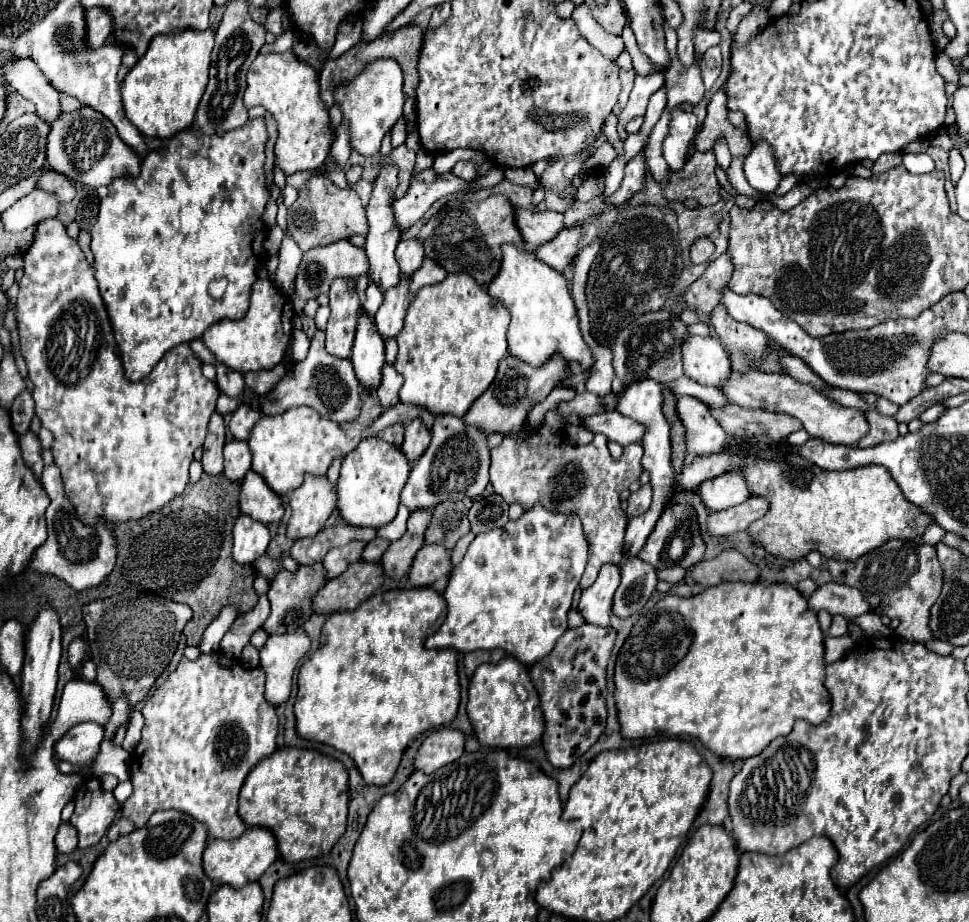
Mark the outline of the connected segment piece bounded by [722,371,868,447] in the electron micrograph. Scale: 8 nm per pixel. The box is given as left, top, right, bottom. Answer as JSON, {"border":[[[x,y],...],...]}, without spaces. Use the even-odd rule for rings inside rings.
{"border":[[[760,371],[760,373],[748,373],[748,377],[740,377],[738,373],[732,373],[728,383],[722,385],[722,393],[740,407],[792,415],[802,421],[802,425],[810,437],[822,439],[826,443],[858,447],[858,441],[868,433],[868,423],[860,409],[848,409],[838,403],[832,403],[826,397],[822,397],[812,385],[794,381],[788,375],[774,375],[774,373]]]}

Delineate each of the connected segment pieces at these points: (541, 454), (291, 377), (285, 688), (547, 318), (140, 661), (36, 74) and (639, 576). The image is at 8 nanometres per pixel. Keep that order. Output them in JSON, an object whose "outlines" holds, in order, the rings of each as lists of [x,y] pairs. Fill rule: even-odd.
{"outlines":[[[[580,393],[570,403],[560,401],[556,405],[558,415],[562,417],[560,431],[554,431],[546,421],[540,427],[524,425],[516,435],[504,435],[504,441],[492,449],[492,465],[490,465],[490,483],[498,495],[502,495],[508,503],[520,503],[524,509],[530,509],[534,503],[540,503],[552,513],[576,513],[582,519],[584,533],[590,545],[590,557],[586,571],[582,575],[580,587],[588,589],[604,563],[620,563],[622,561],[622,539],[624,525],[628,517],[624,515],[620,503],[622,493],[630,489],[630,485],[642,475],[642,445],[634,443],[624,447],[620,459],[612,459],[606,447],[606,437],[594,433],[592,443],[588,445],[572,445],[562,437],[562,429],[568,425],[570,415],[576,415],[578,421],[584,421],[592,415],[606,411],[602,405],[602,397],[594,393]]],[[[316,329],[308,357],[300,363],[294,363],[288,369],[288,373],[266,395],[260,395],[260,409],[264,415],[278,415],[290,407],[308,405],[314,411],[318,411],[320,417],[324,419],[346,423],[354,421],[360,415],[360,395],[362,395],[362,385],[352,369],[350,359],[330,357],[324,349],[324,331]]],[[[304,631],[268,637],[260,649],[260,665],[266,673],[266,701],[272,705],[288,701],[294,669],[308,649],[310,637]]],[[[502,245],[502,263],[500,271],[488,285],[488,293],[496,299],[500,299],[508,311],[510,311],[510,325],[508,325],[508,351],[514,357],[520,357],[520,361],[528,361],[530,365],[542,365],[552,357],[556,351],[564,355],[566,361],[578,361],[584,369],[588,369],[594,363],[590,347],[584,343],[580,327],[578,327],[578,317],[576,317],[576,307],[568,291],[568,283],[562,273],[540,261],[532,251],[520,249],[516,245]]],[[[116,595],[88,603],[84,607],[86,639],[90,645],[90,657],[98,667],[96,683],[104,687],[108,699],[112,701],[112,697],[128,693],[132,707],[142,701],[158,675],[172,661],[182,629],[190,619],[192,609],[170,599]]],[[[10,59],[4,65],[4,75],[24,99],[36,105],[36,113],[46,123],[52,125],[60,117],[60,93],[44,81],[44,75],[36,69],[36,65],[32,65],[32,61]]],[[[638,557],[622,563],[622,583],[616,589],[612,613],[616,617],[630,617],[644,609],[658,585],[658,575],[652,565],[644,565]]]]}

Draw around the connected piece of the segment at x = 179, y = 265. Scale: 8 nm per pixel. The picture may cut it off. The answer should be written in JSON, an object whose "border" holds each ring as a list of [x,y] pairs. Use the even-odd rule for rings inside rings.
{"border":[[[264,117],[248,119],[246,125],[232,129],[232,131],[226,131],[224,135],[204,135],[200,129],[190,127],[190,129],[184,129],[182,133],[174,135],[172,139],[168,139],[168,143],[162,149],[150,151],[142,161],[140,177],[120,177],[120,179],[116,177],[108,185],[108,195],[100,201],[98,221],[90,230],[90,247],[94,255],[96,281],[100,285],[100,293],[102,293],[102,299],[106,303],[106,309],[108,309],[108,315],[110,315],[110,321],[112,321],[112,329],[114,329],[114,337],[116,337],[116,343],[118,343],[118,351],[120,351],[124,371],[126,371],[126,379],[130,379],[130,381],[144,379],[154,369],[154,365],[172,347],[200,339],[210,325],[218,323],[222,319],[240,319],[248,311],[252,283],[258,279],[256,271],[258,271],[258,265],[262,261],[262,253],[264,253],[262,245],[264,245],[264,239],[266,239],[266,223],[262,219],[264,209],[270,201],[270,191],[266,187],[266,171],[264,171],[266,141],[268,141],[268,131],[266,131]],[[214,277],[226,277],[228,279],[228,287],[226,287],[226,293],[224,293],[222,299],[212,299],[208,295],[208,283]]]}

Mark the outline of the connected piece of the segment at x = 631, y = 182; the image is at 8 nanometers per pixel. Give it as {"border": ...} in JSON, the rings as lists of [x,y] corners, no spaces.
{"border":[[[636,155],[634,159],[630,159],[626,163],[626,175],[620,183],[620,189],[606,199],[606,205],[610,207],[618,207],[622,205],[626,199],[630,199],[634,193],[638,193],[644,185],[644,171],[646,171],[646,163],[644,163],[644,155]]]}

